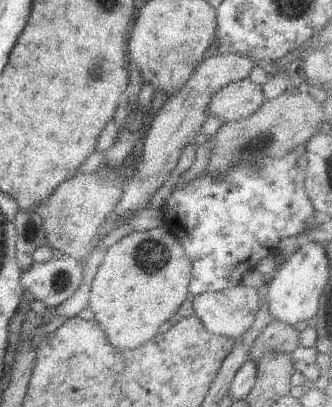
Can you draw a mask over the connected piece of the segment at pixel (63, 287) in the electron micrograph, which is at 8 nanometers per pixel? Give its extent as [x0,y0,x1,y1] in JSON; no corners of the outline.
[20,255,84,308]

